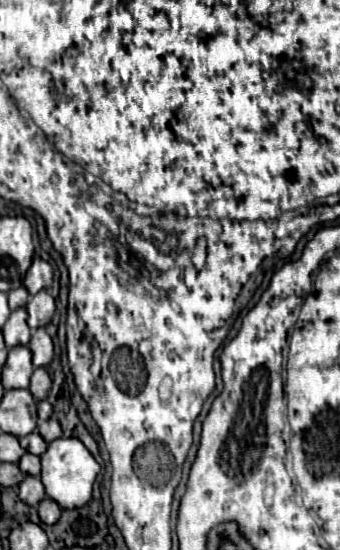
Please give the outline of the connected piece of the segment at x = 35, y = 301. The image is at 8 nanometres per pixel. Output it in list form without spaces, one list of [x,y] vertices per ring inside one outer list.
[[[41,291],[37,295],[33,295],[27,303],[27,311],[29,311],[29,327],[35,331],[37,327],[45,327],[53,315],[55,315],[55,299],[47,293]]]

